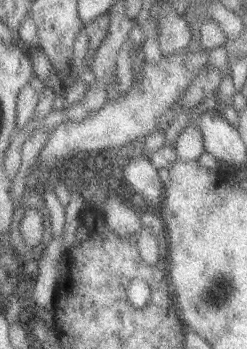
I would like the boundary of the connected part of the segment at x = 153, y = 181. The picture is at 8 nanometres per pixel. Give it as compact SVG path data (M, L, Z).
M127 153L128 160L122 168L124 181L128 189L142 195L144 199L156 203L163 196L163 186L159 181L157 169L150 163L146 155Z

